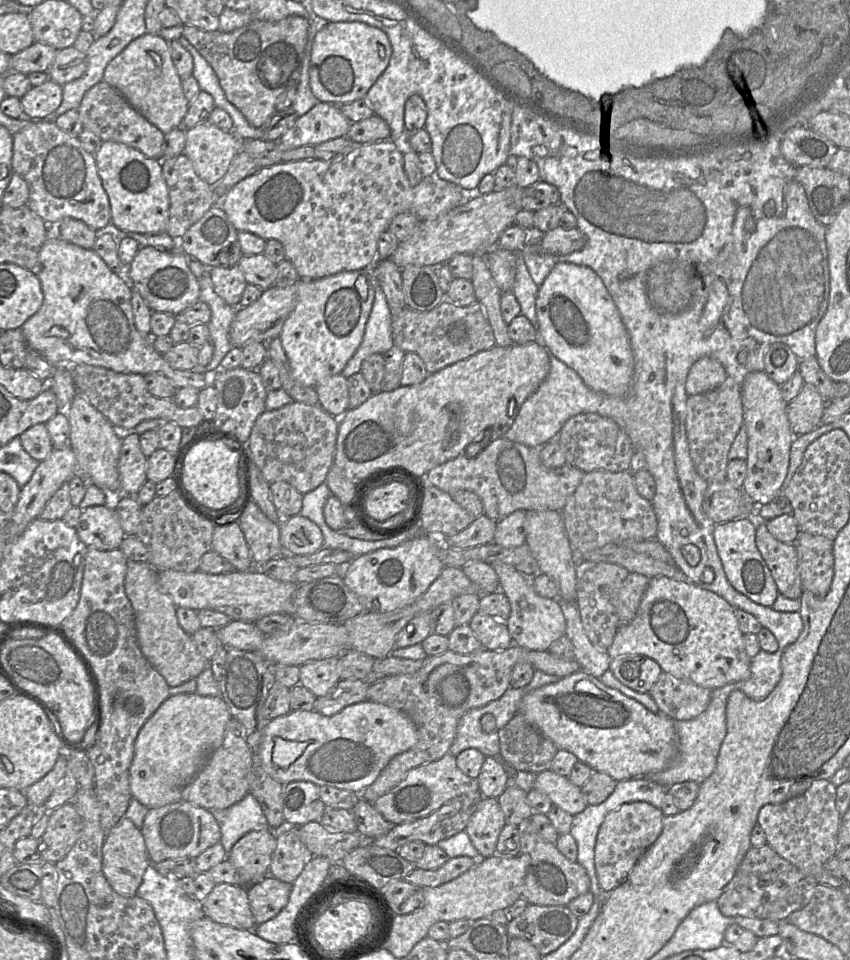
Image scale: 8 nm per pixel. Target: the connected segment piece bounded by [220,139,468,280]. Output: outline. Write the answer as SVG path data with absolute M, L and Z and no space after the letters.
M390 139L373 143L350 143L349 147L342 153L330 160L307 159L278 164L260 168L260 170L235 184L222 198L220 205L228 220L237 231L253 233L264 240L276 239L284 247L286 259L295 267L300 280L321 279L335 275L342 271L356 271L370 268L376 262L377 247L380 235L387 231L393 218L400 213L412 213L421 221L433 220L440 214L457 207L467 198L467 193L454 183L441 178L425 178L418 185L411 185L404 171L403 154L398 145Z

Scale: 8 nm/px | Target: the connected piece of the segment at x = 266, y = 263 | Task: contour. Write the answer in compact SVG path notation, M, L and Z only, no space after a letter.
M263 253L242 255L238 266L246 282L259 287L262 291L271 287L277 276L277 265Z

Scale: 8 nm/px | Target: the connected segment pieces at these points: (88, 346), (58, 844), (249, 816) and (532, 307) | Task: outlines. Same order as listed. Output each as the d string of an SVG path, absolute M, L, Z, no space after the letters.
M48 237L39 252L37 277L43 291L43 303L20 329L29 348L47 362L67 366L88 364L125 374L159 373L167 377L177 389L193 387L200 390L211 384L210 377L202 373L171 367L154 349L152 335L137 330L132 312L131 284L125 275L117 275L111 271L92 249L81 248L61 238Z
M71 802L50 812L39 844L42 862L56 863L64 858L77 841L81 829L82 820Z
M250 793L225 809L207 809L220 827L220 843L226 854L246 833L256 829L270 828L257 799Z
M520 254L517 260L516 276L511 290L521 306L521 313L526 316L538 329L536 312L536 298L539 286L531 277L523 256Z

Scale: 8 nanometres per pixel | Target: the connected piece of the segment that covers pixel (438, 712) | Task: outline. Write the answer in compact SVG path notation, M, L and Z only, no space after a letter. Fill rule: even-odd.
M512 644L504 650L492 651L481 649L471 654L458 654L448 649L440 655L427 656L423 660L422 667L414 673L388 676L370 684L367 700L381 703L406 713L415 723L419 739L412 748L396 755L390 760L377 779L361 793L361 798L374 803L378 798L397 786L411 769L439 760L447 754L455 739L459 720L464 713L500 698L510 687L513 667L521 662L529 663L535 670L554 675L559 679L581 670L580 665L575 659L564 660L553 656L548 650L542 652L531 651Z

